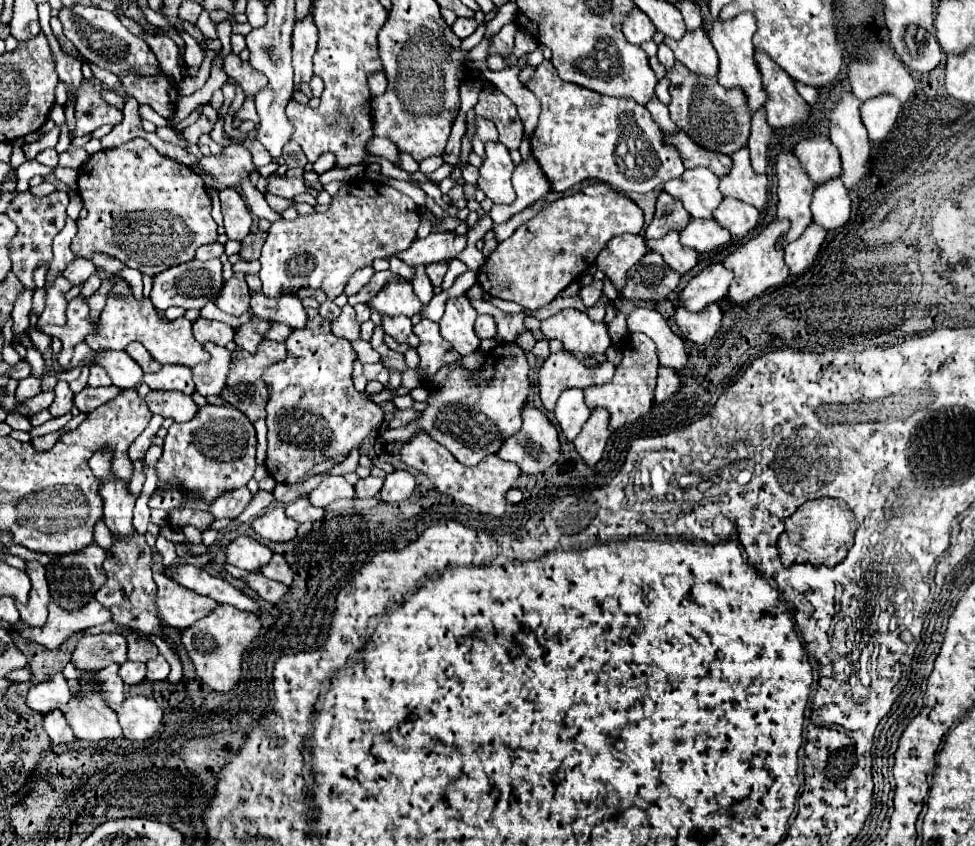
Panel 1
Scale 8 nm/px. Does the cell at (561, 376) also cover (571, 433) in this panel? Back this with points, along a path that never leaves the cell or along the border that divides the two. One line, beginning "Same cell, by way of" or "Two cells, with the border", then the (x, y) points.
Two cells, with the border (553, 411), (556, 402), (560, 397), (560, 394), (564, 390), (567, 390), (568, 388), (579, 388), (580, 390), (584, 391)

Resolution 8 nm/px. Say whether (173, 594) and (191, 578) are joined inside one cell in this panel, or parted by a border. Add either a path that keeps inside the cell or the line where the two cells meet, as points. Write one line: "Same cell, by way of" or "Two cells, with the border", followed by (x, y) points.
Two cells, with the border (168, 574), (181, 587), (187, 588), (197, 595), (207, 596), (209, 599), (216, 601), (217, 604)

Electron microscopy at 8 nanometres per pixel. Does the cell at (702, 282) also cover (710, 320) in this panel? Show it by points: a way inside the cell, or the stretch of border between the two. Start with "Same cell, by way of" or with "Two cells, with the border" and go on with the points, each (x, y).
Two cells, with the border (679, 301), (683, 302), (684, 306), (692, 312), (700, 312), (700, 310), (703, 310), (712, 302), (719, 303)

